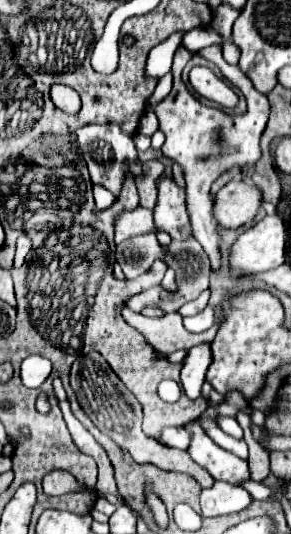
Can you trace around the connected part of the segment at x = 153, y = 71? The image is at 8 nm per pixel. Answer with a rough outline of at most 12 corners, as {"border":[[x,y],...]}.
{"border":[[183,33],[171,35],[151,49],[147,73],[163,77],[171,71]]}

